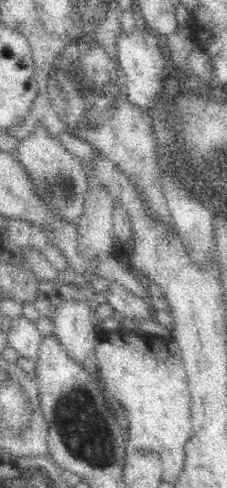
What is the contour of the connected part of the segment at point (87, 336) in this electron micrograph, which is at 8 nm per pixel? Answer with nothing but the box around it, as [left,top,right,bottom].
[53,301,97,376]

